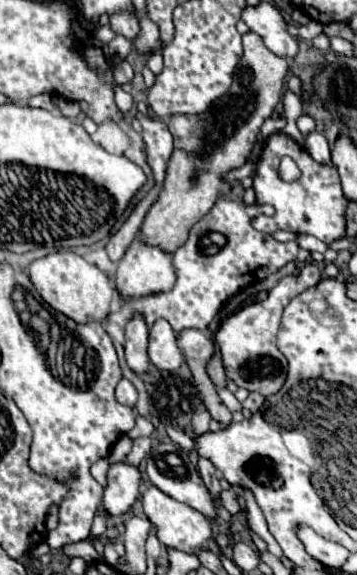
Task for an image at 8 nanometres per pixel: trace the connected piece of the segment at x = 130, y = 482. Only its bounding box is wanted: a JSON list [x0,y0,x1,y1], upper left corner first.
[101,463,139,517]

